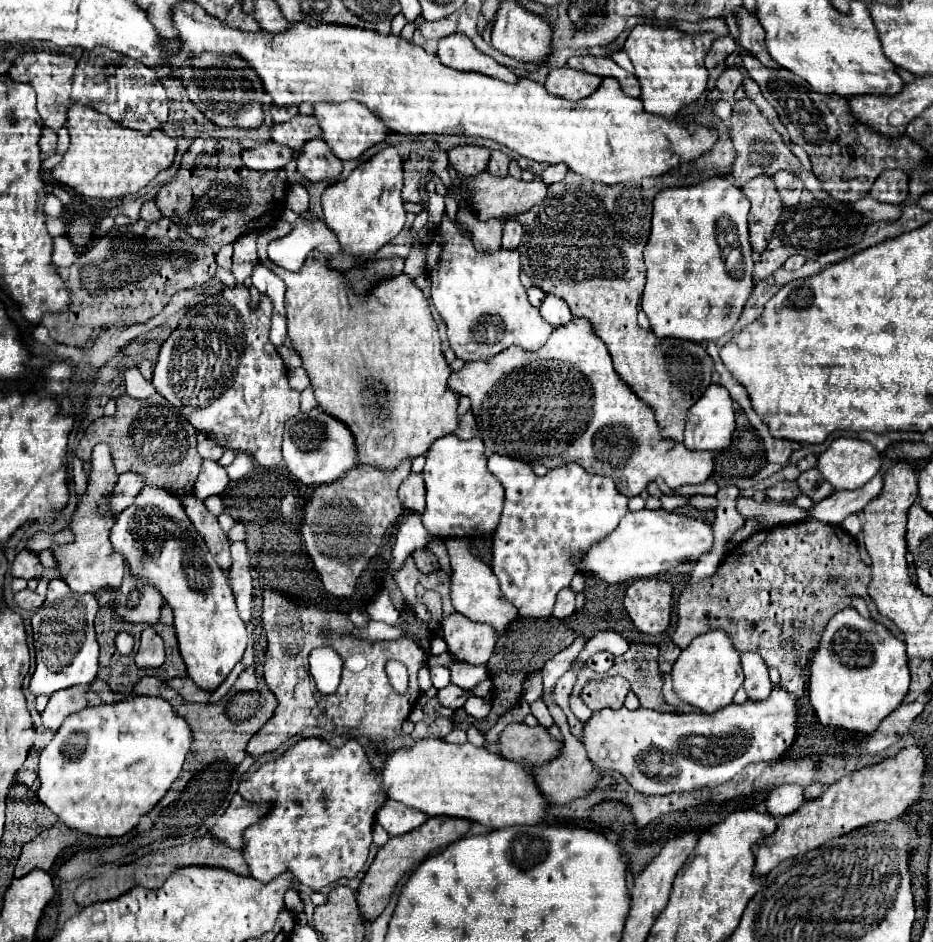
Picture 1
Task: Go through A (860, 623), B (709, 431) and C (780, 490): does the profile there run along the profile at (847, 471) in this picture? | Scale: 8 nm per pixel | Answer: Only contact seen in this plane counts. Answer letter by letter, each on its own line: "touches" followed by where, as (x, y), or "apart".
A: apart
B: apart
C: apart

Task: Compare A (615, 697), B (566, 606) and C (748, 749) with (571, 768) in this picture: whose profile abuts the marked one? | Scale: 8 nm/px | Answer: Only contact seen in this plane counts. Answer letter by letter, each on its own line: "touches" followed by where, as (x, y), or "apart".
A: apart
B: apart
C: touches (590, 760)

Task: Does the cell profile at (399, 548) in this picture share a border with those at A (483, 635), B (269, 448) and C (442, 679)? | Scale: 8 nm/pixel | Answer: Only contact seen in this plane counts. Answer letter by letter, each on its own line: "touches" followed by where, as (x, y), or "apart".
A: apart
B: apart
C: apart

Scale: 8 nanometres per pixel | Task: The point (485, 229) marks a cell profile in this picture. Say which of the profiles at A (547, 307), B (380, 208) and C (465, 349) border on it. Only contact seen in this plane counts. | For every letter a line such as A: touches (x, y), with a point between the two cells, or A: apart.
A: apart
B: apart
C: touches (480, 251)

